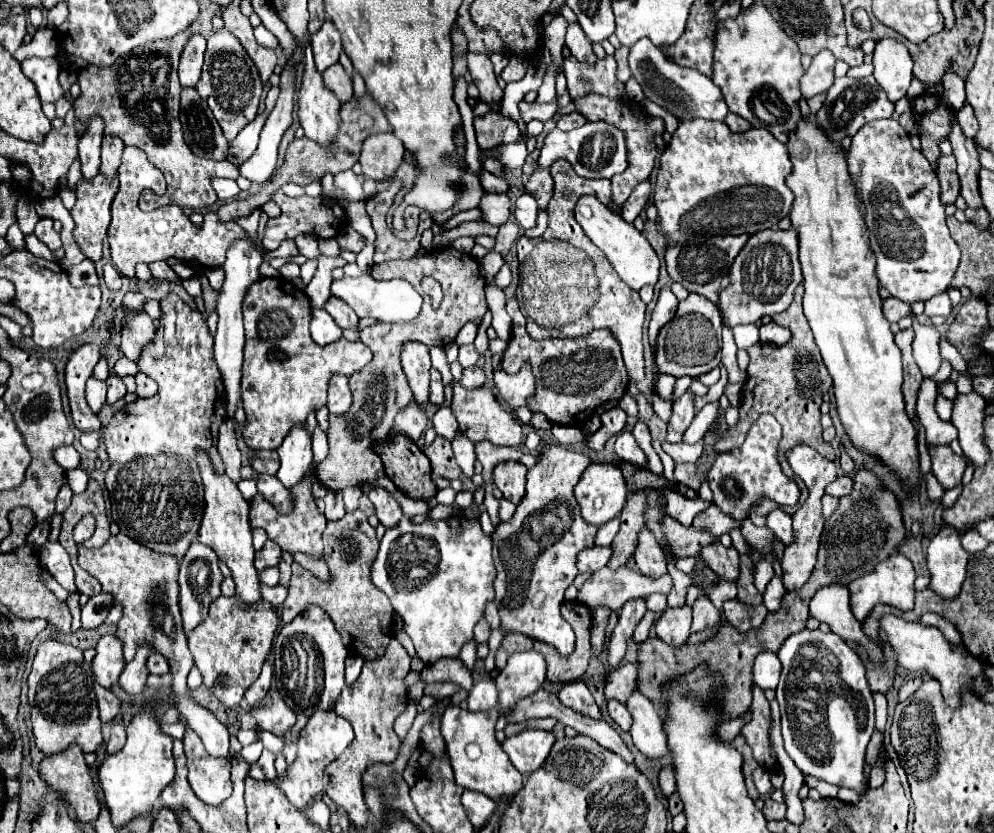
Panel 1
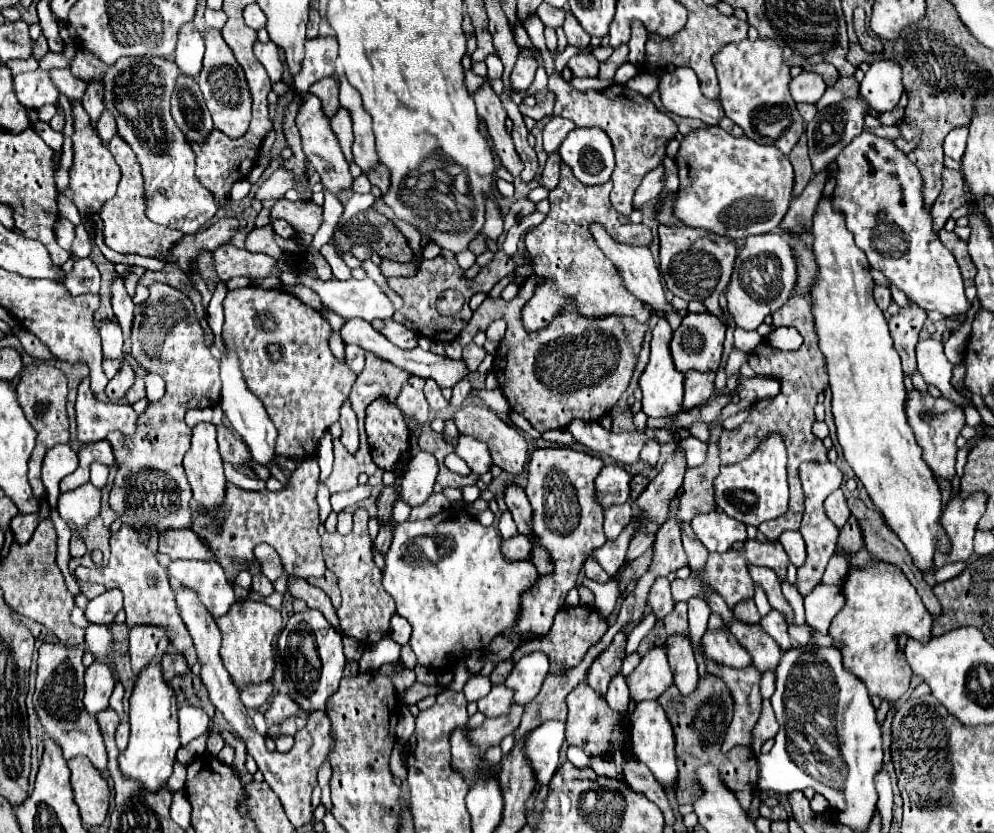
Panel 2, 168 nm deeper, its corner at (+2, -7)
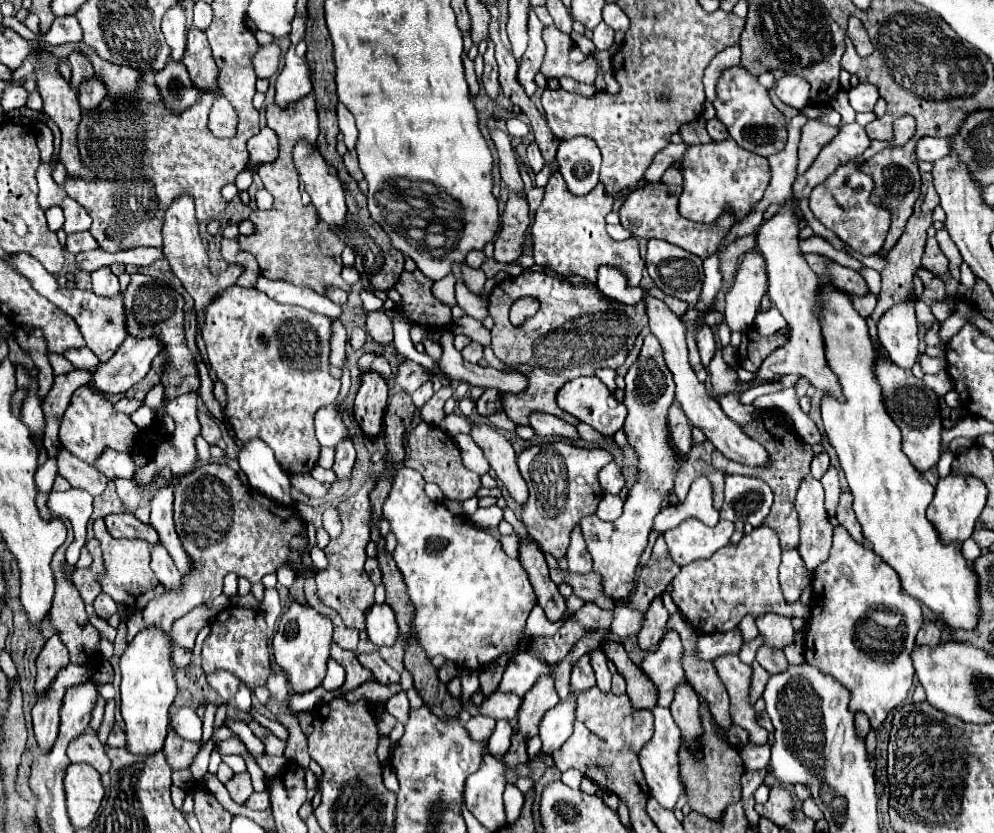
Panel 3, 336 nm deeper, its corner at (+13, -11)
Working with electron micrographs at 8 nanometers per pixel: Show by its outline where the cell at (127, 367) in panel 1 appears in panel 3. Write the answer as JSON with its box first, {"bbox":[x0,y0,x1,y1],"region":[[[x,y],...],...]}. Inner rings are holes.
{"bbox":[66,347,100,373],"region":[[[88,347],[68,351],[66,359],[68,359],[76,369],[84,369],[84,371],[88,371],[88,373],[96,373],[96,367],[100,365],[100,359],[98,359],[92,351],[88,351]]]}

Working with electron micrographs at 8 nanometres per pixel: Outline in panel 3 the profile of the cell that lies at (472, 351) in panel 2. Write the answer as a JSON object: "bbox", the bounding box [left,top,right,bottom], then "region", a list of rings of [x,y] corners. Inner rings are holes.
{"bbox":[462,343,484,363],"region":[[[470,343],[468,347],[462,349],[462,357],[468,361],[468,363],[478,363],[484,353],[482,353],[482,345],[480,343]]]}

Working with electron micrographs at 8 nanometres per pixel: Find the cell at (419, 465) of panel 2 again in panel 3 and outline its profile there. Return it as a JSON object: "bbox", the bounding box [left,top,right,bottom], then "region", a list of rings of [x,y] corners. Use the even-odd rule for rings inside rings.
{"bbox":[382,467,536,669],"region":[[[400,467],[400,469],[396,471],[394,485],[392,485],[392,491],[390,491],[388,499],[384,501],[382,513],[384,513],[384,517],[390,521],[392,531],[394,531],[394,535],[396,535],[396,539],[398,539],[398,545],[396,545],[396,549],[394,549],[394,561],[396,561],[396,565],[398,565],[402,577],[404,577],[404,585],[406,585],[408,599],[410,599],[410,603],[414,605],[414,615],[412,615],[412,621],[410,621],[412,635],[408,637],[408,643],[410,643],[410,639],[414,639],[414,641],[424,649],[424,653],[428,655],[428,659],[432,659],[432,657],[436,657],[436,655],[442,655],[442,657],[446,657],[448,661],[454,661],[458,667],[466,667],[466,669],[478,669],[478,667],[482,667],[482,665],[486,665],[486,663],[498,659],[502,653],[512,653],[512,651],[518,647],[520,633],[522,633],[522,629],[524,629],[524,625],[526,625],[526,619],[528,619],[532,607],[536,605],[534,589],[532,589],[532,585],[530,585],[530,581],[528,581],[528,575],[526,575],[526,571],[522,569],[520,561],[518,561],[518,559],[510,559],[510,557],[502,551],[500,541],[498,541],[496,537],[492,537],[488,531],[474,527],[468,517],[452,515],[442,503],[430,501],[430,499],[426,497],[426,493],[424,493],[424,479],[422,479],[422,475],[420,475],[416,469],[412,469],[412,467]]]}

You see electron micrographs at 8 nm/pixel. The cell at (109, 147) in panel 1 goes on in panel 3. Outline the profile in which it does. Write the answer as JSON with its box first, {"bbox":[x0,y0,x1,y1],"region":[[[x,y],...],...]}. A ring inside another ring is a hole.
{"bbox":[78,79,106,111],"region":[[[90,79],[88,83],[84,83],[84,87],[80,87],[78,91],[78,101],[80,101],[80,107],[82,111],[94,111],[100,101],[104,99],[106,91],[104,91],[104,85],[100,83],[100,79]]]}

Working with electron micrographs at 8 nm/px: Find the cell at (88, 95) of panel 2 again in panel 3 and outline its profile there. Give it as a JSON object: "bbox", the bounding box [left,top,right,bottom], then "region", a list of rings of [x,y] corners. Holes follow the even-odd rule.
{"bbox":[68,53,92,89],"region":[[[76,53],[68,57],[68,63],[72,67],[72,89],[78,89],[86,79],[92,79],[92,63],[88,63],[88,59],[84,59],[84,55]]]}

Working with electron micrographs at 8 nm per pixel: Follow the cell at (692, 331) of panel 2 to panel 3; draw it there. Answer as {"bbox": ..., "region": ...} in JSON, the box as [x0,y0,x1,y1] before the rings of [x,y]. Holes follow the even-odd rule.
{"bbox":[694,323,716,367],"region":[[[706,323],[698,325],[696,331],[694,331],[694,339],[696,339],[698,351],[700,351],[700,357],[702,357],[702,365],[708,367],[708,363],[710,363],[710,359],[714,357],[714,351],[716,351],[710,325],[706,325]]]}

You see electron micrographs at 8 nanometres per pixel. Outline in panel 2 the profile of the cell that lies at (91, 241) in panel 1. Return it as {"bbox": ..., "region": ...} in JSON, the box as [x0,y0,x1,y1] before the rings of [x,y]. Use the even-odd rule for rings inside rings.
{"bbox":[69,101,121,227],"region":[[[71,101],[71,115],[73,115],[73,129],[75,133],[71,135],[71,141],[73,141],[73,165],[69,169],[69,185],[73,189],[73,203],[77,205],[81,217],[83,217],[83,223],[89,227],[87,223],[87,213],[95,211],[99,213],[101,205],[111,199],[111,195],[115,195],[117,191],[117,185],[119,185],[119,179],[121,179],[121,169],[119,165],[115,163],[111,151],[107,149],[107,145],[99,139],[95,127],[91,125],[91,119],[87,115],[87,111],[83,109],[81,101]]]}

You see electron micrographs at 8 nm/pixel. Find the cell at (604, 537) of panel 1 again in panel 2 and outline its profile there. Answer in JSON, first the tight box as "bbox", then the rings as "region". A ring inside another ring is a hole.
{"bbox":[605,503,633,539],"region":[[[623,503],[619,507],[607,507],[605,511],[605,535],[607,539],[617,539],[617,535],[623,531],[623,527],[633,519],[631,503]]]}

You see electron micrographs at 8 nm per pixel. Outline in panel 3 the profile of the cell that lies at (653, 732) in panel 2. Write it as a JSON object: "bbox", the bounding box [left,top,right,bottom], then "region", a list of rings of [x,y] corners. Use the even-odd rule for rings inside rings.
{"bbox":[638,707,682,809],"region":[[[654,707],[652,713],[654,713],[654,737],[640,749],[638,757],[650,795],[656,797],[656,801],[664,809],[674,809],[678,797],[682,795],[682,783],[678,779],[678,763],[676,763],[676,751],[680,749],[680,729],[666,707]]]}

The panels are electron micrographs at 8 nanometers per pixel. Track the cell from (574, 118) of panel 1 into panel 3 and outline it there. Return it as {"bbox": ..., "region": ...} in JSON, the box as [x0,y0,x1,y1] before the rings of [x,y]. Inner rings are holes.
{"bbox":[528,141,544,173],"region":[[[532,141],[532,143],[528,145],[528,167],[530,167],[534,173],[538,173],[538,171],[544,167],[544,159],[542,159],[542,155],[540,155],[540,149],[536,147],[536,141]]]}

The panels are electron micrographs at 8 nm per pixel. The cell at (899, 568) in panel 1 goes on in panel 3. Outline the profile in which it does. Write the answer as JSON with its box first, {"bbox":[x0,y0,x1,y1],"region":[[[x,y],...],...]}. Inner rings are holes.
{"bbox":[804,527,922,729],"region":[[[836,527],[830,557],[812,575],[812,615],[806,625],[804,659],[838,679],[852,695],[852,711],[864,711],[874,729],[912,687],[910,651],[922,621],[920,603],[902,591],[896,571],[868,545],[856,543],[844,527]]]}

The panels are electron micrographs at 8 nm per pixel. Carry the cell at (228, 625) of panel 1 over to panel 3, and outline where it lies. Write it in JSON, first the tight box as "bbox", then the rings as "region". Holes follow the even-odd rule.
{"bbox":[202,607,270,689],"region":[[[226,607],[216,615],[210,625],[210,635],[202,647],[202,669],[206,675],[216,671],[228,671],[242,679],[250,689],[266,683],[270,675],[270,651],[268,651],[268,625],[264,615],[254,609]]]}

